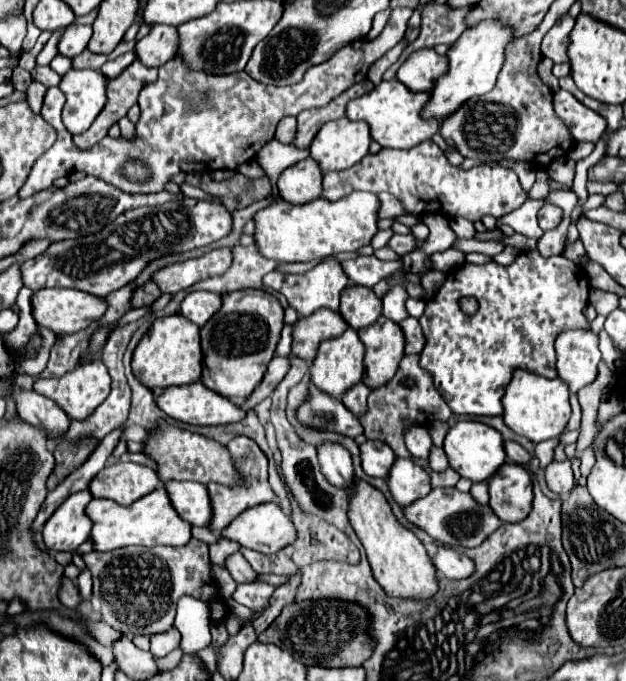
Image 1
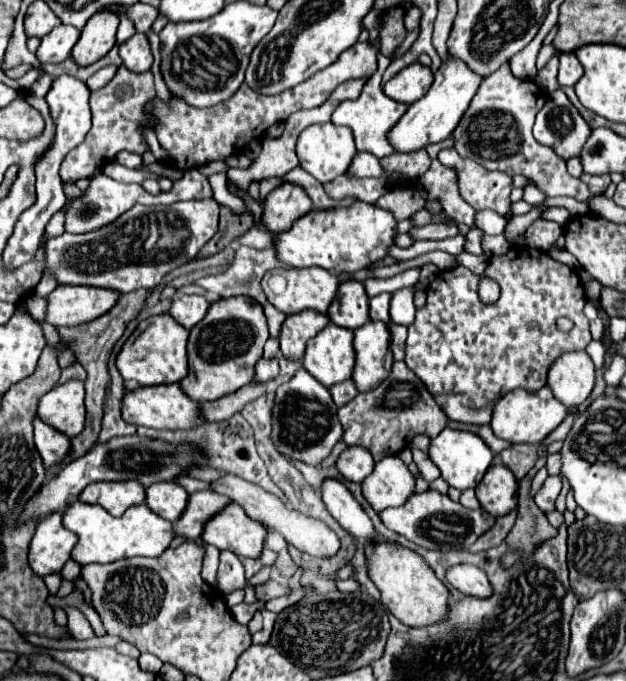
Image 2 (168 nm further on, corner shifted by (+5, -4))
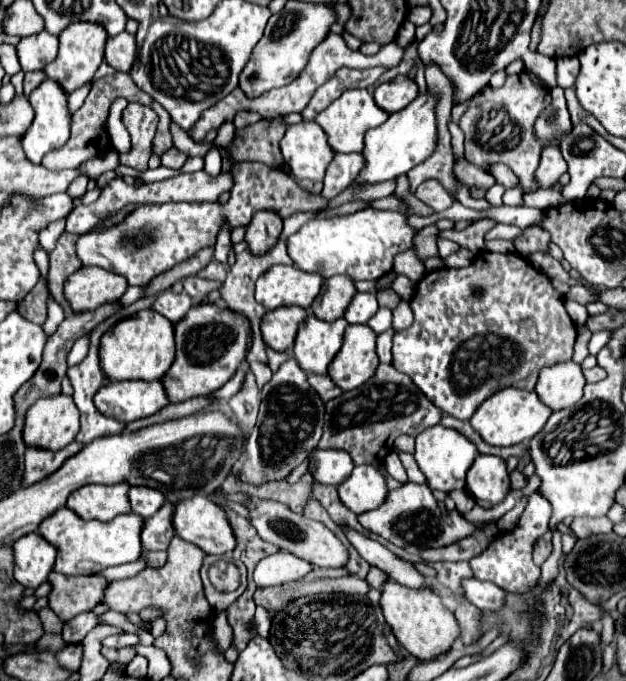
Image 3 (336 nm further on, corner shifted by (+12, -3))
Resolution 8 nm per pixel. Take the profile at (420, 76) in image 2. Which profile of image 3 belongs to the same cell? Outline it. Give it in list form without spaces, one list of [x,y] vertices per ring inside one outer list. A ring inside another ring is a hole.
[[[398,76],[396,80],[384,82],[374,90],[374,100],[386,112],[398,112],[406,108],[418,96],[418,86],[410,76]]]

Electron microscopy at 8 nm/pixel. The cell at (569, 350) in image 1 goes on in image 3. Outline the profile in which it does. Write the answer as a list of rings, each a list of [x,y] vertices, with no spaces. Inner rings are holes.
[[[572,360],[560,362],[540,370],[536,394],[552,410],[562,410],[562,408],[574,406],[582,398],[584,384],[586,384],[586,378],[582,374],[580,364]]]

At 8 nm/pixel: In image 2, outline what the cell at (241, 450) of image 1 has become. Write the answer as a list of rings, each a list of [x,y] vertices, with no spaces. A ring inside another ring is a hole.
[[[215,491],[191,493],[183,515],[173,523],[175,537],[185,537],[189,541],[197,539],[199,533],[203,531],[203,521],[207,521],[207,517],[215,515],[227,503],[229,503],[229,499]]]

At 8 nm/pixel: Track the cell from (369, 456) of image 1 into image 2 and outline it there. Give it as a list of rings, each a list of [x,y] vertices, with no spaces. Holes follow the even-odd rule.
[[[347,447],[335,461],[337,471],[347,481],[355,481],[355,483],[361,483],[363,477],[371,473],[371,465],[375,465],[375,461],[363,447]]]

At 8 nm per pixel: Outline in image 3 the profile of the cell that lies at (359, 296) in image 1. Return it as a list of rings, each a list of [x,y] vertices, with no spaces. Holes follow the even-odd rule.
[[[348,276],[326,278],[320,296],[312,304],[312,314],[316,314],[316,318],[320,318],[320,320],[334,322],[344,316],[344,312],[356,292],[358,290],[354,286],[354,280]]]

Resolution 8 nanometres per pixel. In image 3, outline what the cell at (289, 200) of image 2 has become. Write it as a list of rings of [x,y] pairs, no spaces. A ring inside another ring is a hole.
[[[256,212],[256,216],[252,216],[250,224],[246,226],[244,240],[248,242],[248,248],[252,248],[252,252],[262,254],[278,242],[280,232],[282,220],[280,216],[276,216],[276,212]]]

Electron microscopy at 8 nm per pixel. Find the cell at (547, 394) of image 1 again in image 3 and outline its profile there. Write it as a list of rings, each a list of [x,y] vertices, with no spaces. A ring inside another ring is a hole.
[[[504,388],[492,394],[488,400],[484,400],[484,404],[480,404],[476,414],[470,418],[470,424],[484,438],[484,442],[492,446],[512,446],[534,438],[544,428],[550,414],[552,410],[536,396],[536,392],[520,388]]]

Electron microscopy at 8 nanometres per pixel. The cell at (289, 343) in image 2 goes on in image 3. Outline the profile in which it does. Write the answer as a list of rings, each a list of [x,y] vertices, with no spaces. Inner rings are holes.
[[[284,306],[284,308],[270,310],[262,320],[262,338],[266,346],[278,352],[288,350],[296,340],[298,326],[306,318],[308,318],[308,312],[296,306]]]

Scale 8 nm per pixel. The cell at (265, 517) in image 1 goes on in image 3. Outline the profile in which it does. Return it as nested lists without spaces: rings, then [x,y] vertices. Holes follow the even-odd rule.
[[[194,496],[194,498],[188,498],[188,500],[176,502],[174,528],[176,528],[176,534],[180,538],[200,546],[208,554],[226,556],[236,548],[236,536],[232,532],[232,526],[230,526],[226,512],[206,496]]]

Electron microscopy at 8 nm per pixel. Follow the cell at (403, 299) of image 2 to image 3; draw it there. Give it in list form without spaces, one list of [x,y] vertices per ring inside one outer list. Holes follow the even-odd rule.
[[[378,308],[378,312],[368,320],[368,326],[370,326],[376,334],[388,330],[388,328],[392,326],[392,310],[388,310],[388,308]]]

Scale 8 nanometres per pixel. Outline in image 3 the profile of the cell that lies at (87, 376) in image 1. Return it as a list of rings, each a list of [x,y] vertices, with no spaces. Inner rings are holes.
[[[56,394],[40,398],[34,406],[30,406],[22,436],[26,444],[60,450],[76,438],[78,430],[80,414],[72,396]]]

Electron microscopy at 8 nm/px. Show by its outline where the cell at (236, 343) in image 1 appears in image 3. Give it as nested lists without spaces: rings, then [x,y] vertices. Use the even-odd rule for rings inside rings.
[[[196,304],[180,324],[176,324],[176,360],[162,384],[170,402],[188,400],[194,396],[208,396],[222,388],[246,360],[250,324],[238,312],[230,308],[218,308],[216,304]]]

